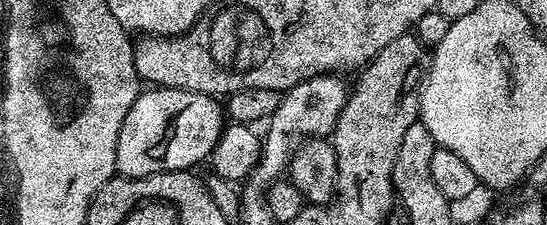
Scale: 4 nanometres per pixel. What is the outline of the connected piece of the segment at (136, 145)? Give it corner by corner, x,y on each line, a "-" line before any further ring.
147,87
139,91
136,102
132,102
132,110
128,110
128,118
124,118
124,126
120,126
120,138
116,142
117,175
147,176
157,172
184,172
193,169
193,164
201,160
203,163
209,157
223,127
224,108
215,97
175,88

